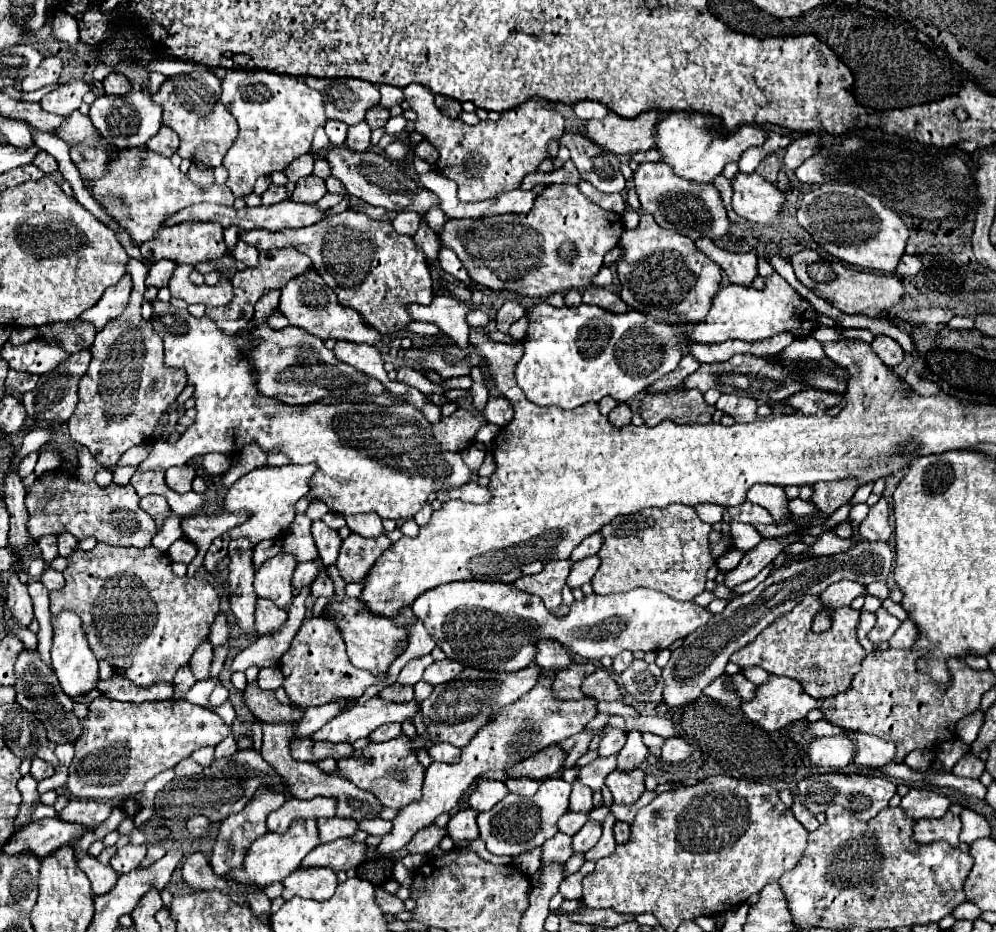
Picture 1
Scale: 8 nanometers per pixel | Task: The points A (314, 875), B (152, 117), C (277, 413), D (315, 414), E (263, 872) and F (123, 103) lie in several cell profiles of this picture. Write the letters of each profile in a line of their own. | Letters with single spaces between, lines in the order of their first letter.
A
B F
C D
E

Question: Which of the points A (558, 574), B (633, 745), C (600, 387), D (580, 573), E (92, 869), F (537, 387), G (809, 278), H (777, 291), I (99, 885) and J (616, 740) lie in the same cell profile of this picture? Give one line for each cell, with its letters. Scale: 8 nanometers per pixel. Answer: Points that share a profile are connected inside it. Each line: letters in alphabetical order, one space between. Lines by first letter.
A
B
C F
D
E I
G
H
J

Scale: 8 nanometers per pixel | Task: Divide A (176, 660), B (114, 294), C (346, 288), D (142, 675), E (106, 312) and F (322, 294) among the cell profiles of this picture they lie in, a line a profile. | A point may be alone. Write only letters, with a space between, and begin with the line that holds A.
A D
B E
C
F

